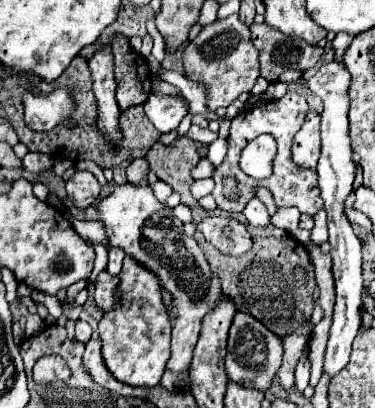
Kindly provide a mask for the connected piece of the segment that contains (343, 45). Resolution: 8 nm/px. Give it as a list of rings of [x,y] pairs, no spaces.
[[[337,33],[337,37],[333,39],[335,53],[337,55],[343,55],[347,51],[347,47],[351,45],[351,41],[353,41],[353,35],[349,35],[349,33]]]

